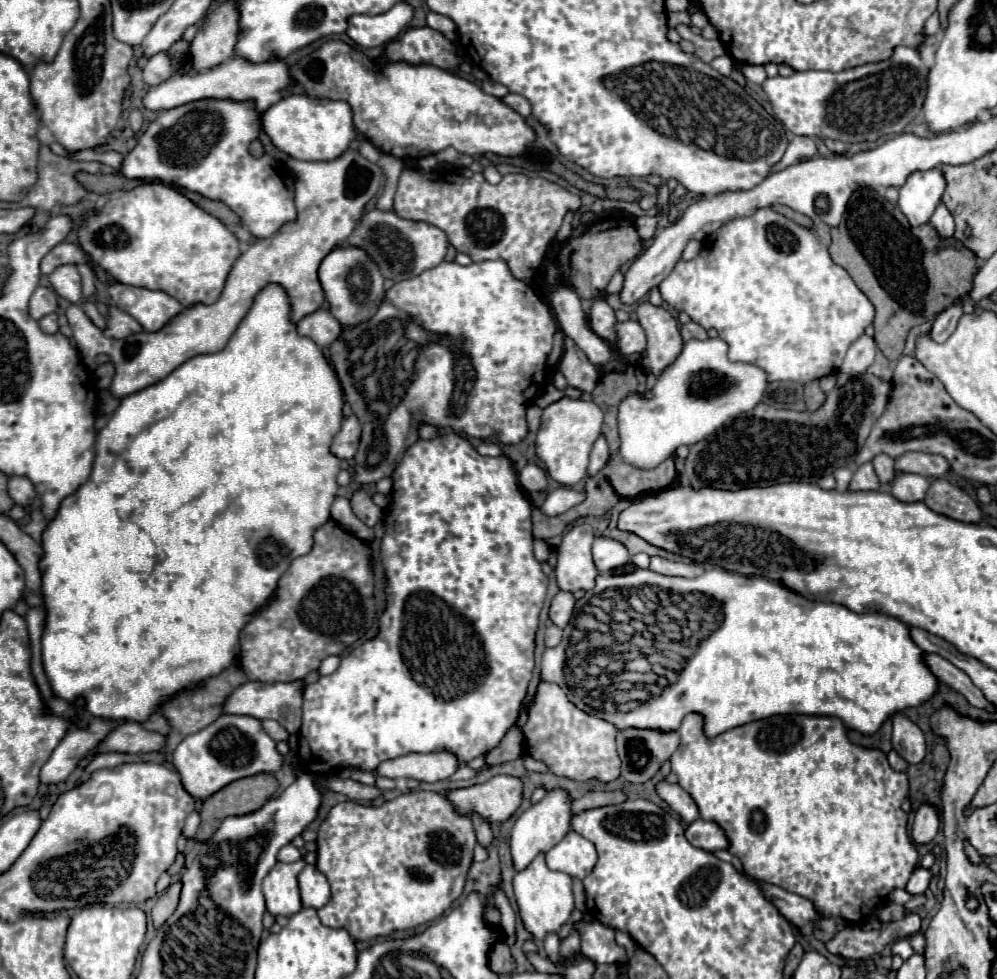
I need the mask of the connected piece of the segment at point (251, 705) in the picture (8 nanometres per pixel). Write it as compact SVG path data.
M292 680L292 682L246 682L232 696L228 696L228 704L224 704L226 714L244 714L254 716L258 720L270 718L280 722L288 732L298 734L300 730L300 708L302 708L302 688L304 680Z

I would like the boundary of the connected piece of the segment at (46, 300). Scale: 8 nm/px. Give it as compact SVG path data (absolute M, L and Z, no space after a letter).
M40 286L40 288L36 288L36 292L32 294L28 308L30 308L30 316L32 316L34 320L40 320L40 318L56 312L56 308L58 308L58 296L56 296L56 292L54 292L52 288Z

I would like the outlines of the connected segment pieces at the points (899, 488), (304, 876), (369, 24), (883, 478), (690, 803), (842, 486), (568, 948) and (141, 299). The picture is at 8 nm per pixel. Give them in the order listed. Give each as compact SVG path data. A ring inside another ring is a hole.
M898 474L892 482L892 496L900 502L922 502L926 496L926 490L930 486L930 480L924 476L914 474Z
M308 864L306 870L300 872L298 884L300 884L300 896L302 896L304 908L316 908L318 910L328 902L328 898L330 898L328 880L314 866Z
M400 2L392 6L384 14L368 16L368 14L356 14L348 20L346 34L360 46L360 48L374 48L384 46L386 42L398 38L398 34L408 28L408 22L412 20L412 6L406 2Z
M880 454L880 456L876 456L876 458L872 460L872 464L874 464L876 476L878 476L878 480L880 480L882 484L888 484L888 482L894 480L894 476L896 476L896 470L894 470L894 458Z
M662 780L656 784L656 792L676 814L680 814L680 818L686 824L690 824L698 818L698 808L696 808L692 796L686 790L682 790L680 784L670 784L670 782ZM694 810L696 810L696 814L694 814Z
M838 468L838 470L834 472L834 478L836 478L836 482L838 482L836 490L846 492L846 490L848 490L848 482L850 482L850 478L852 478L852 472L850 472L848 468Z
M572 930L570 936L560 942L560 962L562 962L564 958L574 956L578 950L580 950L580 938L578 938L578 932Z
M112 284L108 288L114 304L120 310L126 310L132 318L136 318L146 332L158 332L168 324L176 314L180 314L184 308L178 300L164 292L152 292L144 288L132 288L126 284ZM126 292L132 296L132 300L126 302Z

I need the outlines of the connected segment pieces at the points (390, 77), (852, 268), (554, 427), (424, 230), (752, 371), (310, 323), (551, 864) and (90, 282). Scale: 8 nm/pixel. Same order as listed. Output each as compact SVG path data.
M326 42L310 56L296 62L292 66L292 76L296 78L298 86L306 90L308 96L348 102L352 108L354 126L378 150L398 158L430 156L448 146L468 156L492 152L498 156L516 158L522 156L528 150L528 146L536 142L536 130L518 112L508 108L500 98L490 96L482 92L482 88L478 88L476 84L436 66L428 66L428 64L412 66L406 62L394 62L378 68L368 56L364 56L360 50L352 46L344 42Z
M862 188L852 196L850 218L846 224L832 228L830 252L832 260L852 276L874 304L874 340L888 360L902 356L906 336L916 324L928 322L948 304L962 298L972 288L972 276L978 270L974 252L964 248L964 244L954 238L940 240L930 224L908 226L900 208L870 188Z
M562 396L558 402L552 402L544 408L542 424L536 434L536 454L558 484L574 486L586 478L588 454L596 438L602 434L602 418L604 412L594 402L574 400L570 396Z
M380 210L366 212L360 224L356 226L356 232L352 232L352 236L348 238L348 242L354 246L362 246L380 266L384 278L392 278L394 282L414 278L424 270L438 266L448 250L448 238L440 228L428 222L404 220L396 212Z
M708 338L708 340L688 340L676 358L674 364L670 364L656 380L654 396L652 400L640 398L638 394L628 396L622 400L618 410L618 430L620 430L620 454L624 462L634 464L638 468L654 468L662 460L674 454L674 450L682 444L696 444L704 436L716 432L724 422L736 418L742 412L750 412L756 408L768 388L768 374L754 366L744 362L730 362L728 360L728 344L722 338Z
M316 310L296 324L298 334L312 338L320 348L330 346L340 336L340 328L340 322L326 310Z
M568 832L560 844L556 844L546 854L546 864L550 870L566 872L572 878L586 878L596 864L596 848L592 842L576 832Z
M80 264L78 266L80 274L82 274L82 290L86 296L92 296L96 292L96 286L94 286L94 272L88 264Z

